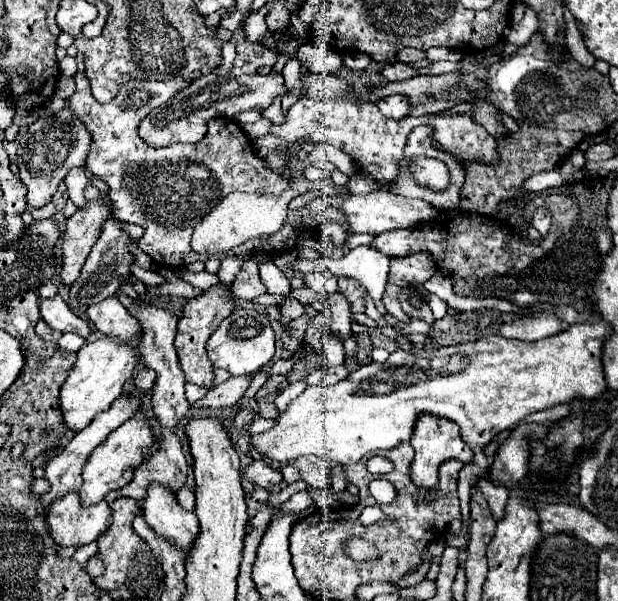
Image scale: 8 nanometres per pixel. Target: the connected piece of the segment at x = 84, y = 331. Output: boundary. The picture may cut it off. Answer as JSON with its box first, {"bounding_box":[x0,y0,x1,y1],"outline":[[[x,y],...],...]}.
{"bounding_box":[40,295,90,339],"outline":[[[54,295],[50,299],[40,299],[40,315],[48,323],[48,327],[52,327],[54,331],[60,331],[60,333],[72,331],[82,335],[84,339],[90,335],[90,323],[80,319],[68,307],[68,303],[64,303],[60,295]]]}

